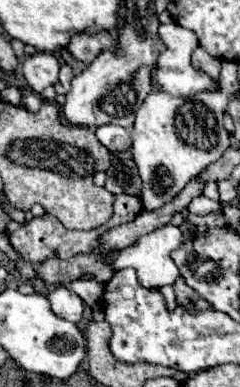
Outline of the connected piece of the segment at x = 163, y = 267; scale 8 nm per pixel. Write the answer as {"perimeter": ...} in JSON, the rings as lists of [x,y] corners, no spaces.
{"perimeter":[[[164,225],[148,235],[144,235],[142,239],[136,241],[136,245],[132,247],[126,247],[122,249],[122,253],[118,255],[118,259],[114,261],[114,271],[120,271],[120,269],[126,269],[126,267],[134,267],[138,271],[138,279],[144,287],[154,287],[154,289],[160,289],[164,285],[174,285],[176,279],[180,277],[178,273],[178,267],[174,265],[174,261],[170,259],[170,251],[176,249],[184,239],[184,233],[174,227],[174,225]]]}

